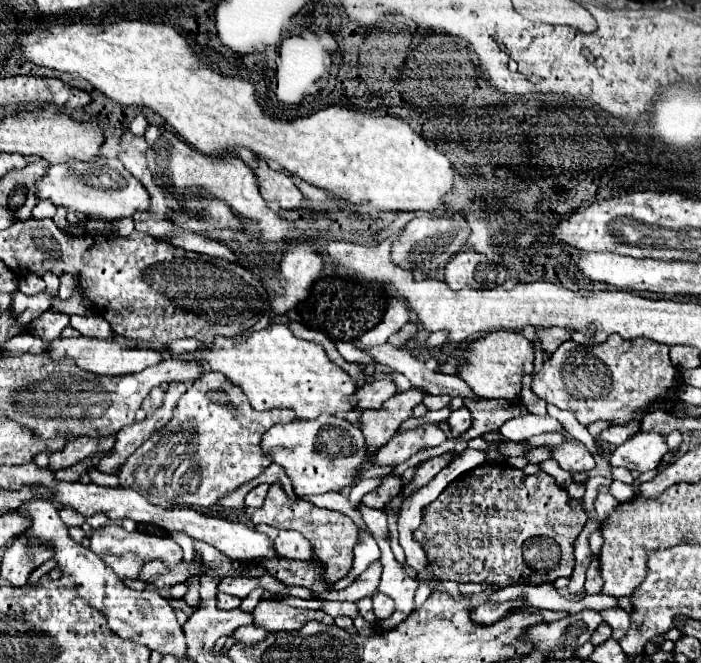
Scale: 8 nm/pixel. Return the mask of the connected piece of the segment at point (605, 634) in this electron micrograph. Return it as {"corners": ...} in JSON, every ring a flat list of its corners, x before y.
{"corners":[[600,623,600,625,598,625,598,629,594,631,594,635,592,635,590,643,592,643,592,645,600,645,600,643,604,643,606,639,610,639,610,633,612,633,610,625,608,625,608,623]]}

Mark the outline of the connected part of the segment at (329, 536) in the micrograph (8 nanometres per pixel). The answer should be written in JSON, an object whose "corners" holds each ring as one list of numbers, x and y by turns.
{"corners":[[280,483,270,485,268,495,264,499,264,505,254,509,252,523,254,525,266,523,266,525,276,527,276,529,300,531,310,541,310,545,314,547,314,559,312,561,316,561,324,567,324,583,328,583,328,585,340,581,352,569,352,559,354,559,352,551,354,551,354,547,358,543,358,537,360,537,360,531,354,525,354,521,350,517,338,513,338,511,320,509,320,507,308,503,308,501,288,497]]}

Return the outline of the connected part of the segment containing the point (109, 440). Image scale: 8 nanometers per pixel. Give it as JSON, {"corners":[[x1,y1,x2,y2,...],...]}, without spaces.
{"corners":[[78,437,74,441,70,441,64,451,52,453,50,455,50,469,62,469,62,467,70,467,72,463,78,463,94,453,102,453,102,451,110,451,114,447,116,437,106,437,106,439,92,439,92,437]]}

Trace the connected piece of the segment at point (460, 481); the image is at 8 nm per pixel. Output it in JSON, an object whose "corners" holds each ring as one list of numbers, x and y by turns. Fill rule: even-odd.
{"corners":[[480,465,468,473,462,473,458,479,454,479,446,491,442,491,442,495,430,503,428,507,424,507,424,513,422,513,422,525,418,527,416,531,416,541,420,541,424,553,428,555,428,563,436,575,436,579,440,581,456,581,456,583,486,583,486,585,492,585,492,587,508,587,508,585,516,585,516,583,530,583,530,585,542,585,542,583,554,583,558,577,570,577,572,575,572,569,574,569,574,541,576,537,580,535,580,531,584,529,588,517,580,505,580,501,574,501,568,497,566,489,556,485,554,477,544,473,544,471,538,471,534,475,524,475,520,469,514,469,514,467,506,467,506,465],[528,539,550,539,546,543,534,543,538,545,538,555,530,555,528,561,524,557,524,545]]}

